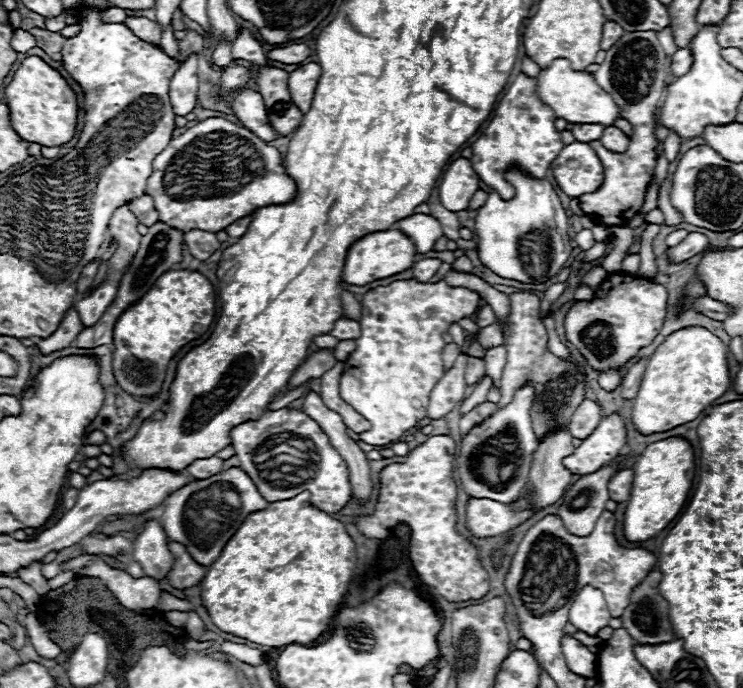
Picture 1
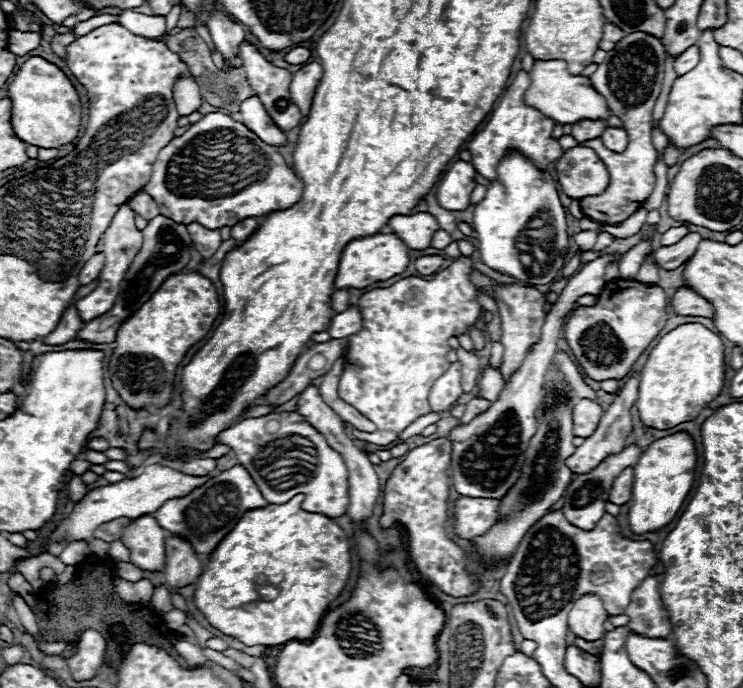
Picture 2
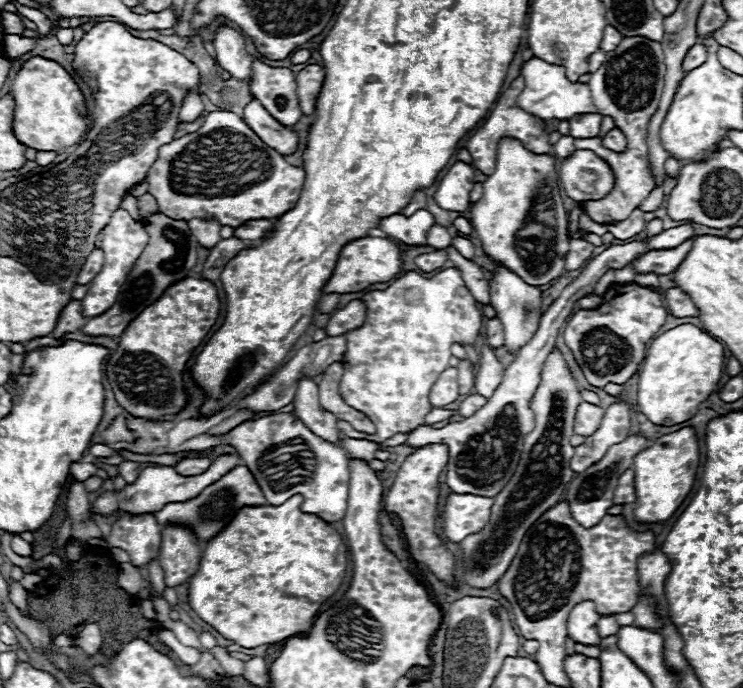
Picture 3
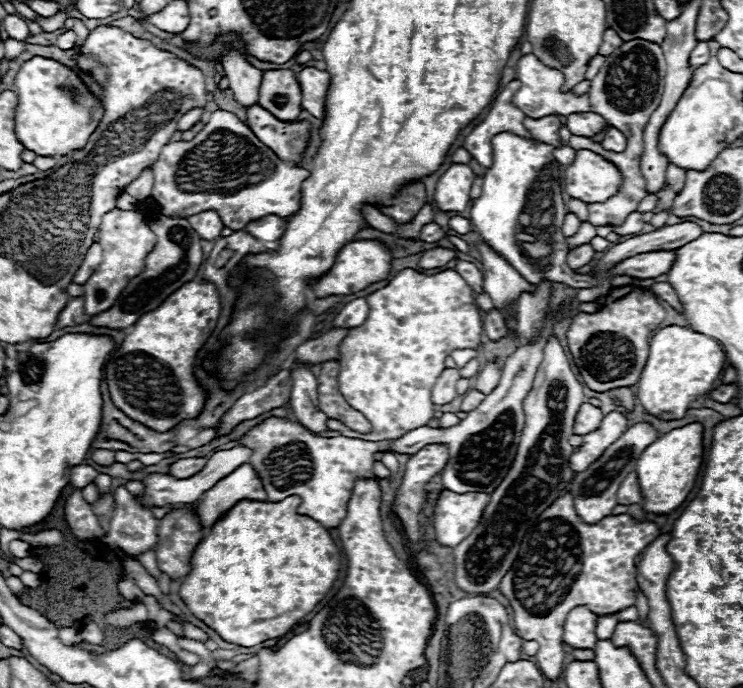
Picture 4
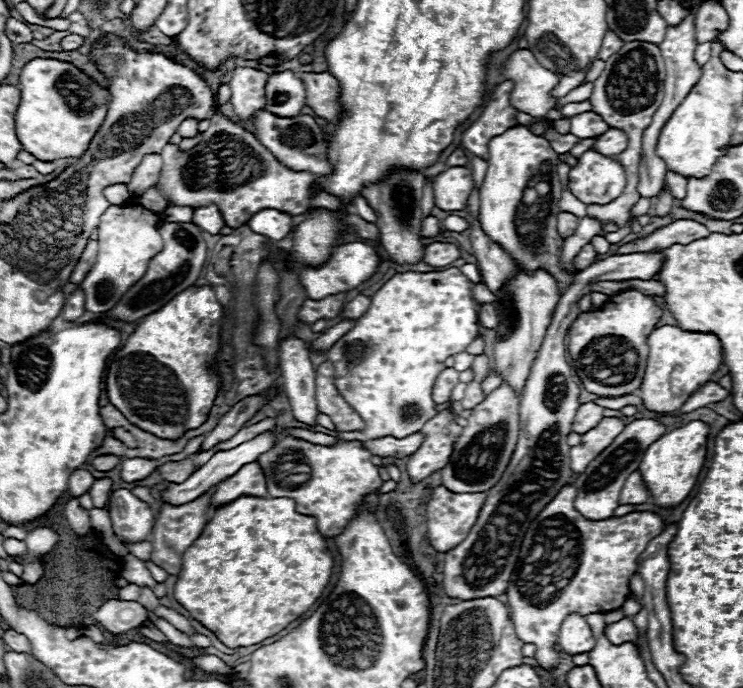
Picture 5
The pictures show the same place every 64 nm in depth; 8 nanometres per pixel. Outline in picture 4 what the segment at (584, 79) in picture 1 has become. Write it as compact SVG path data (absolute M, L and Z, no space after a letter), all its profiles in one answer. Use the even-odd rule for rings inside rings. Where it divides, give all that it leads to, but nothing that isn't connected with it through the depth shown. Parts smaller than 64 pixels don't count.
M534 54L520 56L520 60L516 64L516 80L520 80L522 86L514 94L512 104L516 108L520 108L530 118L544 118L544 116L550 116L550 114L570 116L570 114L590 112L588 94L586 96L572 96L572 92L560 92L560 88L564 84L564 74L560 70L556 70L556 68L544 66Z

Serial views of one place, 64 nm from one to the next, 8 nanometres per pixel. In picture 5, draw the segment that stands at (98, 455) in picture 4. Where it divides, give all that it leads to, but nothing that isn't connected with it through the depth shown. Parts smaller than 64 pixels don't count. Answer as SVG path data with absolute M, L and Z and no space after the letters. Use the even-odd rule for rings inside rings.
M98 456L98 458L94 458L94 462L92 462L92 466L96 468L96 470L100 470L100 472L106 472L106 470L112 470L112 468L116 468L116 464L120 464L120 458L116 458L116 456Z

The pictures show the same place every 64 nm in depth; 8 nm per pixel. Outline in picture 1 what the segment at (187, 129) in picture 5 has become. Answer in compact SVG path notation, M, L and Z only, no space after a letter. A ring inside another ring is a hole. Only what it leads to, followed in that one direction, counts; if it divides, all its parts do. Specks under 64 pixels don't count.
M190 56L182 62L180 70L174 74L170 82L170 100L172 108L178 116L186 116L194 110L198 102L198 76L196 76L196 58Z

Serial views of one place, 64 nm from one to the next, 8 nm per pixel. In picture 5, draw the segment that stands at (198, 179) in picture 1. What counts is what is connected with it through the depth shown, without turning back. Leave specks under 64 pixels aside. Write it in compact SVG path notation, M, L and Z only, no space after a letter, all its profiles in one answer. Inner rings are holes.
M220 112L210 118L210 128L204 132L204 142L200 142L196 148L192 148L188 154L180 154L178 146L166 144L162 148L162 160L164 166L160 170L158 184L164 188L164 194L168 196L170 204L178 206L206 206L206 204L216 204L224 216L226 226L238 228L250 220L250 216L262 208L276 208L282 212L290 212L292 216L296 214L306 214L308 210L324 208L324 210L340 210L342 200L332 196L330 192L322 190L316 192L312 186L316 182L316 176L310 172L294 172L280 164L244 126L230 122L226 116Z

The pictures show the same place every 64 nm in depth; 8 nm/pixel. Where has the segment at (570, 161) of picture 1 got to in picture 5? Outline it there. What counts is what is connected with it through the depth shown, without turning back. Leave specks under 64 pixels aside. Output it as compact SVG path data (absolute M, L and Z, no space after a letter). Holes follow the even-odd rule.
M594 150L578 158L568 178L568 190L584 204L608 204L618 198L626 186L624 168L616 160Z

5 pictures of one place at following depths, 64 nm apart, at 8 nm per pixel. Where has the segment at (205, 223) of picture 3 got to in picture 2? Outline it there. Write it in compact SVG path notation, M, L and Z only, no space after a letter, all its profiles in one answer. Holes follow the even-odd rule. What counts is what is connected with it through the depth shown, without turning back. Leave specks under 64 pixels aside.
M188 224L188 232L192 236L192 242L194 242L196 250L204 258L210 258L218 250L218 246L222 242L218 230L208 230L208 228L202 228L200 224Z

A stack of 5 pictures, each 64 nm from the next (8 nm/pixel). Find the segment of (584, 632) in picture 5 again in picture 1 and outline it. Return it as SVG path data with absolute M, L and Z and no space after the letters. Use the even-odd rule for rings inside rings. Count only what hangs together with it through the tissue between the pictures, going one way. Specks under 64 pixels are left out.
M592 586L582 588L582 592L576 596L568 616L576 630L582 630L590 636L596 636L604 626L608 626L608 622L612 618L606 608L602 592Z

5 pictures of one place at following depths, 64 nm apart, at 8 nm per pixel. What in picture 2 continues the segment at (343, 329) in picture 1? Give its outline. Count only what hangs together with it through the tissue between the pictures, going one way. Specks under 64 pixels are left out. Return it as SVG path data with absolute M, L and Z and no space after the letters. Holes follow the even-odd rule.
M350 306L348 310L336 314L330 322L328 334L332 338L346 338L350 334L356 334L362 328L362 314L358 306Z

